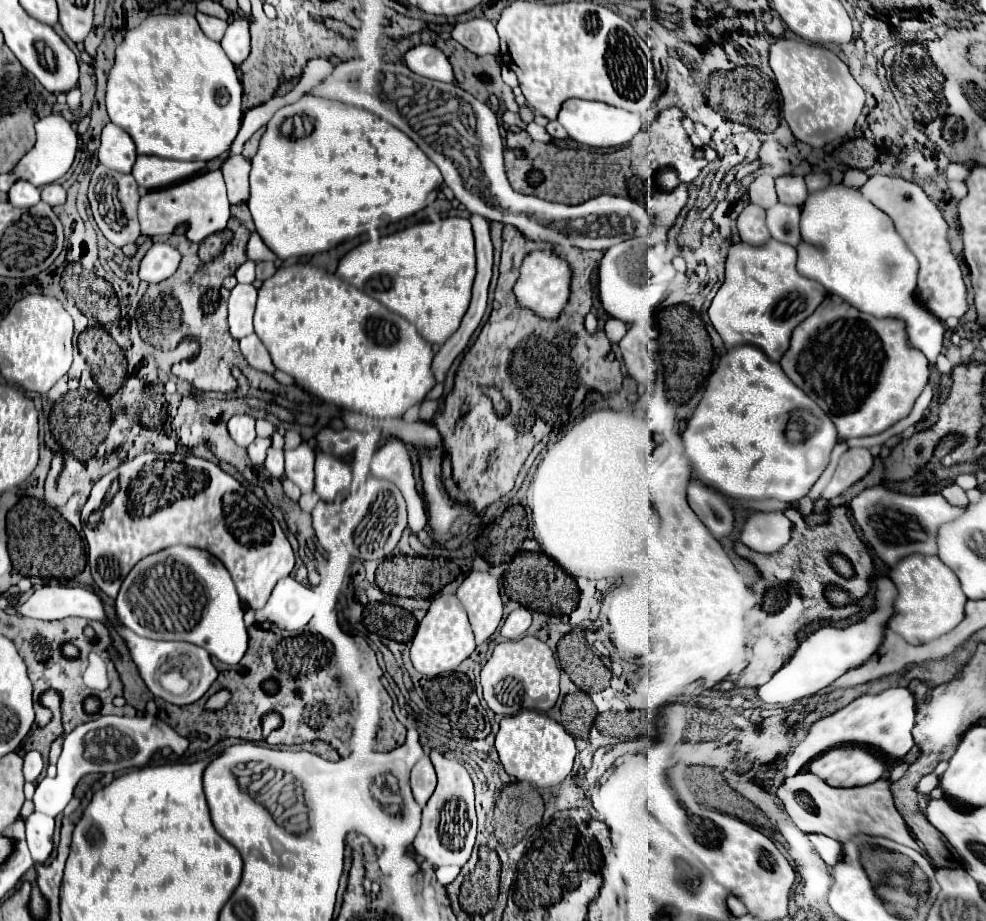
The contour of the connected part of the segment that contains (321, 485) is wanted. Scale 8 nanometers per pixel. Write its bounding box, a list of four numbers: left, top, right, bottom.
[315,452,351,502]

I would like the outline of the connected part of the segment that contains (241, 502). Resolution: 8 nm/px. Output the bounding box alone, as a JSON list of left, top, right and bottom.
[81,452,295,608]

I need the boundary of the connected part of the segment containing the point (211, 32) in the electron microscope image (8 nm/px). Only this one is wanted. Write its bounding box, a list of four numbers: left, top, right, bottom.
[195,12,227,42]

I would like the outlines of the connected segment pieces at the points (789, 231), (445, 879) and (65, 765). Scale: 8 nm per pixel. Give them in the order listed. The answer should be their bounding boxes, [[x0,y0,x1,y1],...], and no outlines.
[[767,204,799,246],[437,866,461,886],[33,712,178,814]]

